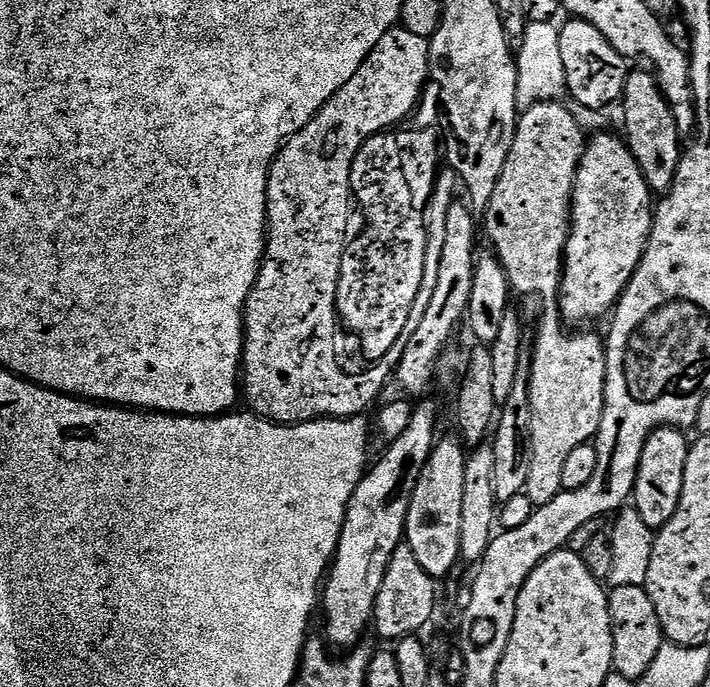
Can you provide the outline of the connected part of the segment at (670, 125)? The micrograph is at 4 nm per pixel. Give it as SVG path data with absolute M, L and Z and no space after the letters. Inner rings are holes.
M634 70L629 73L622 97L624 128L628 131L629 145L644 172L644 177L647 178L649 188L653 193L664 196L671 190L676 178L684 153L684 142L673 110L658 84L657 77L651 71L648 72Z

